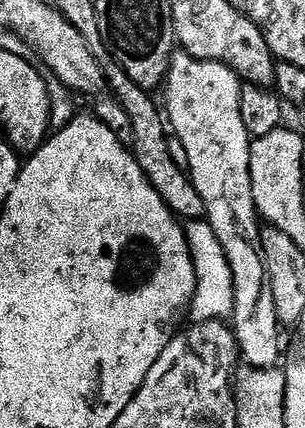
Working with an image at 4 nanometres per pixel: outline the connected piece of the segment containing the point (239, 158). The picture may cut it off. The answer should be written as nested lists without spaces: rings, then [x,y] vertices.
[[[183,51],[175,52],[173,59],[170,60],[170,72],[167,73],[164,82],[164,90],[166,89],[166,105],[164,101],[164,113],[168,118],[169,128],[173,130],[173,132],[174,129],[178,132],[178,141],[182,144],[183,151],[186,152],[187,162],[185,161],[185,164],[188,166],[190,181],[196,187],[196,191],[200,191],[200,199],[204,199],[204,207],[206,208],[205,220],[210,222],[212,231],[216,231],[216,239],[220,239],[220,247],[224,247],[226,257],[230,260],[230,270],[232,271],[232,279],[234,280],[234,312],[232,314],[232,328],[234,330],[234,338],[238,341],[238,352],[241,360],[251,369],[272,369],[279,364],[280,358],[284,353],[284,345],[282,349],[282,341],[278,338],[280,322],[278,317],[272,311],[272,302],[268,296],[266,263],[264,260],[264,254],[260,248],[260,218],[256,203],[252,199],[252,175],[250,174],[250,142],[252,138],[248,131],[248,127],[244,127],[244,115],[240,115],[240,95],[242,94],[243,84],[244,82],[241,77],[226,66],[224,62],[202,61]]]

